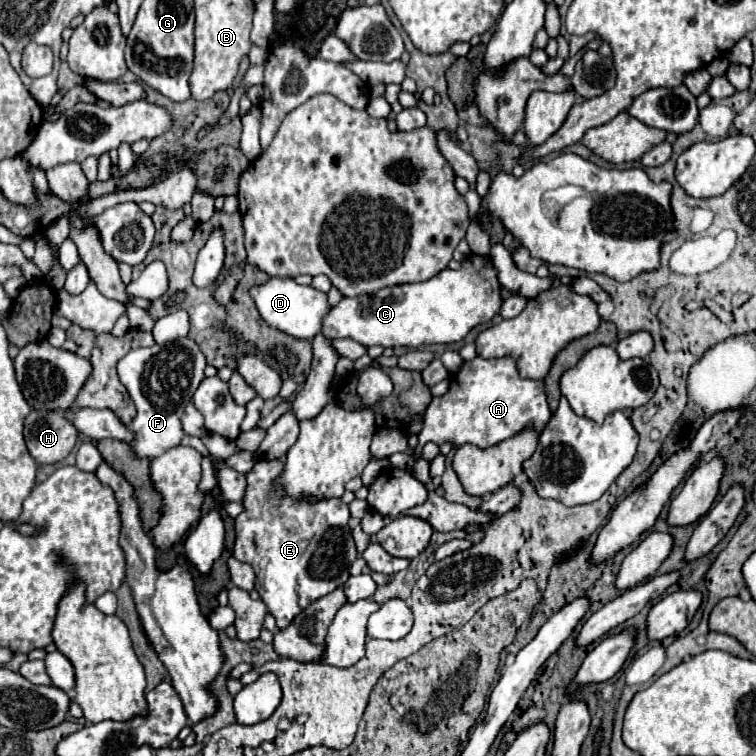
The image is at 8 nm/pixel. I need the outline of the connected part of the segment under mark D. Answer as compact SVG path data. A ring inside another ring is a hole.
M290 277L270 279L264 285L252 287L250 295L258 307L260 317L270 327L276 327L278 331L284 331L296 339L306 339L306 341L312 341L320 333L320 321L330 309L328 301L326 301L326 293L314 289L312 285L298 285Z

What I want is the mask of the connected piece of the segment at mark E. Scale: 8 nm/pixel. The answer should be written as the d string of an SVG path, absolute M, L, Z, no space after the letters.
M278 459L256 461L252 471L246 473L246 493L242 499L244 511L238 519L256 525L254 543L266 561L258 595L268 605L270 615L274 615L280 629L308 607L308 603L344 585L350 577L350 565L358 557L348 527L350 511L342 499L328 499L328 503L316 503L316 507L308 507L308 503L292 503L290 499L280 499L280 495L270 495L268 501L264 487L272 487L272 479L276 479L282 469L284 463Z

